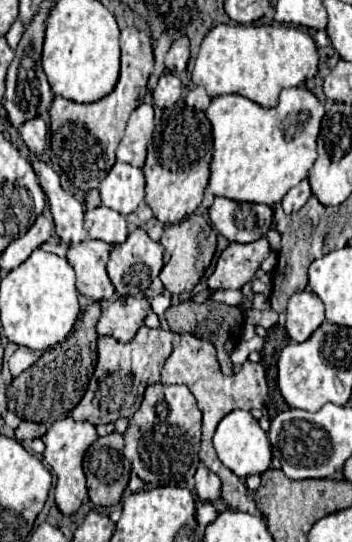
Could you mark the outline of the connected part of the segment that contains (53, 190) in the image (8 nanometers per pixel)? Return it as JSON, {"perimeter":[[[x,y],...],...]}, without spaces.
{"perimeter":[[[37,158],[37,160],[33,160],[33,168],[35,168],[39,184],[47,196],[51,216],[55,222],[55,234],[69,246],[75,246],[75,244],[87,240],[89,234],[83,228],[85,206],[81,202],[77,202],[73,198],[73,194],[69,194],[67,190],[61,188],[57,172],[47,162]]]}

